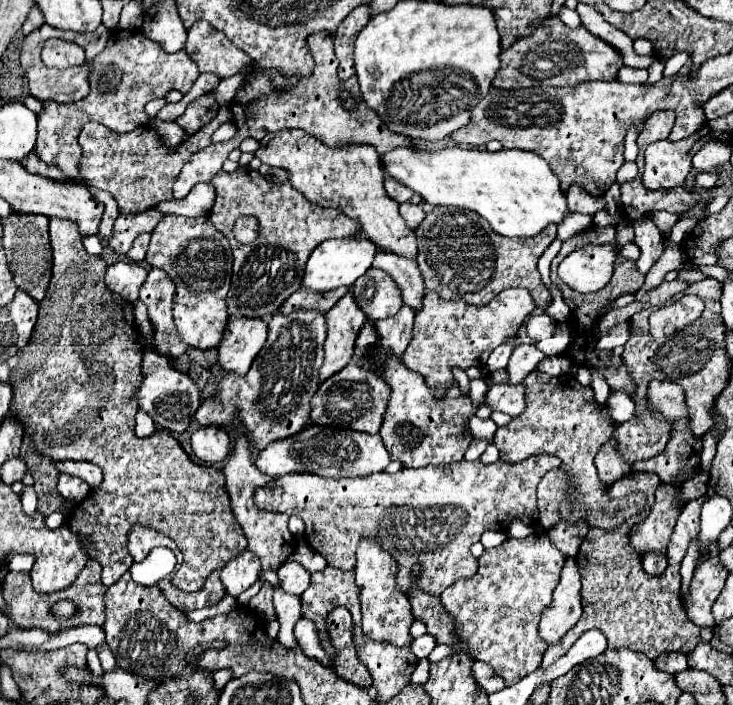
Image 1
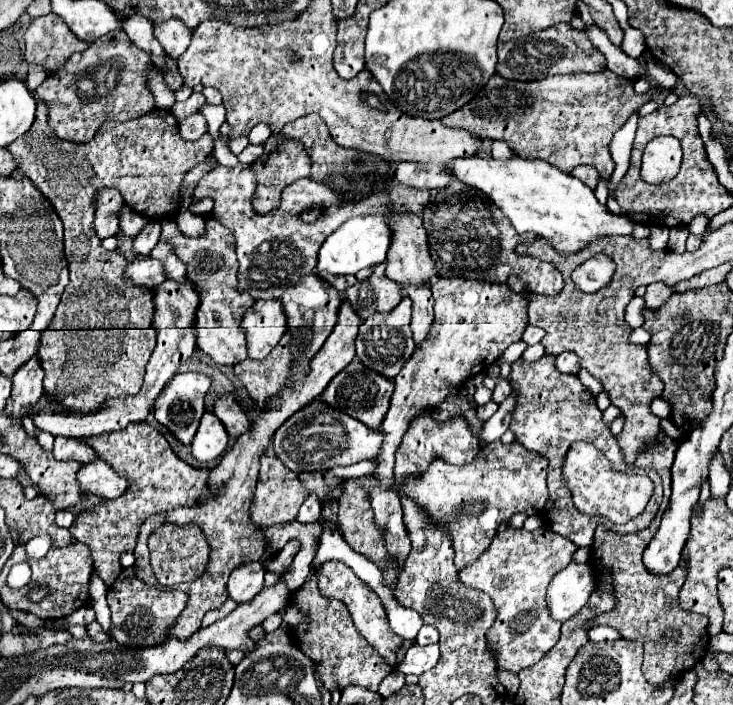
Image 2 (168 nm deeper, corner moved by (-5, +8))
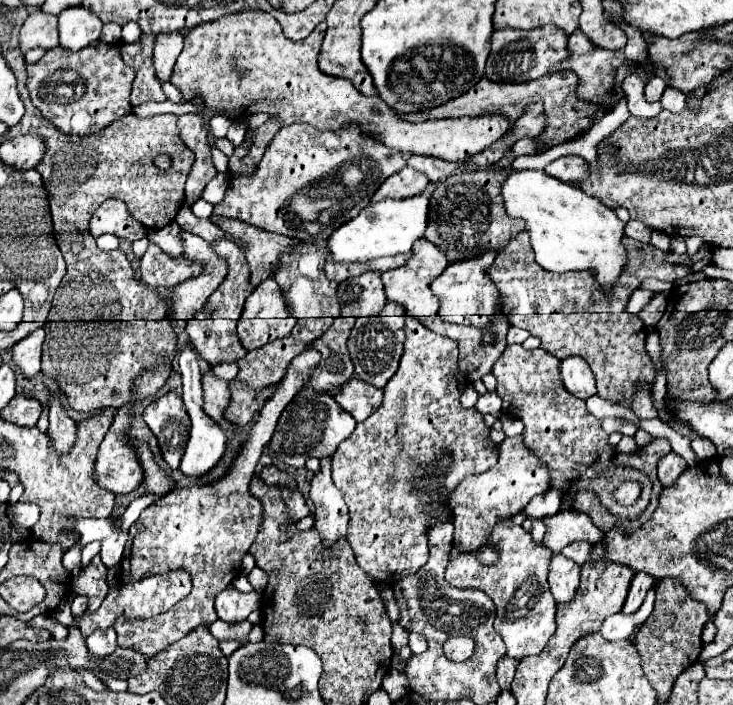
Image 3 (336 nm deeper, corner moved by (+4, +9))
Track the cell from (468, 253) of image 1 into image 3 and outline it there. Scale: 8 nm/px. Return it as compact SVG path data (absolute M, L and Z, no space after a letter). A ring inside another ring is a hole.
M485 171L459 173L437 183L431 193L431 209L427 221L425 239L447 253L447 261L463 261L467 257L477 257L487 249L499 251L507 241L517 237L525 229L523 221L511 219L505 213L501 199L501 183L505 175L489 175Z

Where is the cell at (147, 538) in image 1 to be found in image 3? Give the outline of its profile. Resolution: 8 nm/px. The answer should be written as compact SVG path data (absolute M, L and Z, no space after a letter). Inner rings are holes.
M307 347L299 353L287 373L277 383L275 393L259 409L259 415L241 445L237 457L233 459L229 471L209 485L193 485L173 489L169 495L161 497L149 505L137 523L129 531L129 541L121 559L121 581L135 583L149 575L169 573L171 569L185 569L191 575L193 589L187 599L179 601L169 611L153 619L119 619L115 623L117 643L121 647L135 647L147 657L167 649L175 641L183 639L191 629L201 623L217 621L215 613L215 595L223 591L235 577L241 573L241 559L255 541L259 523L261 523L261 505L251 495L249 483L255 475L255 465L261 457L263 447L269 443L273 429L277 425L283 409L293 401L293 397L309 383L311 369L319 365L319 351Z

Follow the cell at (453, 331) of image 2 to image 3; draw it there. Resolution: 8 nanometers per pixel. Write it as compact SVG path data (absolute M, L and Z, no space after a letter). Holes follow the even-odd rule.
M483 253L481 257L457 261L449 265L433 283L431 291L439 297L439 317L447 323L459 323L459 325L475 325L483 333L483 343L495 341L495 333L491 331L491 317L503 313L499 309L499 291L495 283L491 281L487 269L491 267L495 259L495 253Z

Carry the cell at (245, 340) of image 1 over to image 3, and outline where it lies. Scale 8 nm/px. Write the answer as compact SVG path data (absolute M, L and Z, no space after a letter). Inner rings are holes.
M267 279L259 287L255 287L255 291L247 297L241 319L237 323L237 333L239 333L239 339L241 339L243 347L247 351L251 351L251 349L259 349L259 347L263 347L263 345L267 345L275 339L287 337L291 333L291 329L295 327L295 323L297 323L297 319L289 317L287 305L283 301L283 293L281 293L277 281Z

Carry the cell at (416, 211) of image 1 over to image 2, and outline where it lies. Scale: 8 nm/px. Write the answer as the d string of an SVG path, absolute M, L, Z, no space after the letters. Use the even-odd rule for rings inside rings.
M238 164L236 168L226 166L214 168L198 182L198 186L192 192L192 202L210 196L214 200L212 216L234 234L240 262L238 270L240 292L252 294L254 300L280 298L282 292L288 290L288 286L294 286L300 280L300 276L312 272L318 262L318 250L324 244L324 238L328 238L328 234L332 234L332 230L336 230L348 218L386 214L388 210L420 214L430 200L428 190L418 190L412 186L404 186L400 182L392 182L386 190L380 190L378 194L372 194L360 202L342 202L342 198L336 198L336 194L328 190L328 186L304 178L284 188L280 208L260 216L252 210L250 204L254 190L256 178L252 178L252 170L248 170L246 164ZM312 204L324 204L328 214L324 214L324 218L318 218L314 224L304 224L300 220L300 212L304 212L304 208Z

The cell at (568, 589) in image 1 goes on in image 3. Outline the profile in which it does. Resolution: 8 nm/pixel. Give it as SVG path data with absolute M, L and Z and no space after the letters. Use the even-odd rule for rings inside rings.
M555 555L551 559L549 587L557 603L565 603L575 597L577 587L579 587L579 573L581 573L581 567L573 563L571 559L561 557L561 555Z

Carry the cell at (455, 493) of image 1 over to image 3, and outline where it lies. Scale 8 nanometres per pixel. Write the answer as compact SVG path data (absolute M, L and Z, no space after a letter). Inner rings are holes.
M521 435L503 439L499 445L499 461L489 471L465 477L459 487L449 495L449 507L455 523L455 539L453 545L459 553L469 553L479 549L487 537L491 535L497 521L517 515L521 507L525 507L535 495L541 495L549 489L549 471L547 467L523 447Z

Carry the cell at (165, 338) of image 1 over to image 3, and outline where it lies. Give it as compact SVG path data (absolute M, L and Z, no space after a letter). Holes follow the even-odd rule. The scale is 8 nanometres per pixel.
M173 221L173 223L165 225L163 229L149 229L149 231L147 231L147 239L149 239L153 245L159 245L159 249L163 249L167 255L171 255L171 257L181 257L183 249L181 249L179 231L181 231L181 227Z

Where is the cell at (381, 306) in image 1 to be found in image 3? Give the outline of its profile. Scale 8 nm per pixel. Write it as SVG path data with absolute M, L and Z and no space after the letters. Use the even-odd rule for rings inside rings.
M369 271L359 277L349 277L339 285L339 305L345 317L379 315L385 303L381 273Z

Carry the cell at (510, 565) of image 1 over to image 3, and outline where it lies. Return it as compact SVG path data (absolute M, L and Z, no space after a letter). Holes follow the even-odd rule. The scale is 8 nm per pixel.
M509 519L495 525L491 537L487 539L487 545L495 549L497 563L481 565L475 553L463 553L449 561L445 579L451 585L469 585L471 589L481 589L493 599L497 607L495 629L507 645L505 655L521 661L523 657L531 657L543 651L547 641L555 633L555 599L547 585L547 571L553 551L545 549L543 543L537 545L531 533L511 523Z

